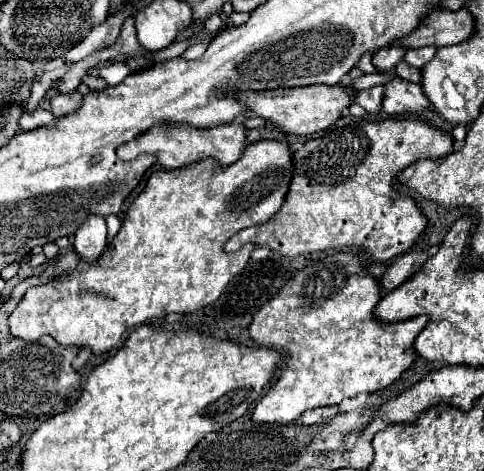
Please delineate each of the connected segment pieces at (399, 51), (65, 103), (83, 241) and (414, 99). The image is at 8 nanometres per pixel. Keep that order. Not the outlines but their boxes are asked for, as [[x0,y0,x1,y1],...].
[[372,47,406,71],[50,91,82,117],[74,215,108,259],[384,77,430,115]]

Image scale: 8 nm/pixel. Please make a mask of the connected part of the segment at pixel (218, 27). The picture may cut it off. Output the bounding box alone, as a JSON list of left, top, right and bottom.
[204,13,227,34]

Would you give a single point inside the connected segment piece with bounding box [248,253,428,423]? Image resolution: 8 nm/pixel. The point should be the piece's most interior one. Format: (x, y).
(322, 319)

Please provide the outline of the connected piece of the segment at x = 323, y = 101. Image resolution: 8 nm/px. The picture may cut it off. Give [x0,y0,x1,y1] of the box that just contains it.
[238,85,354,135]

